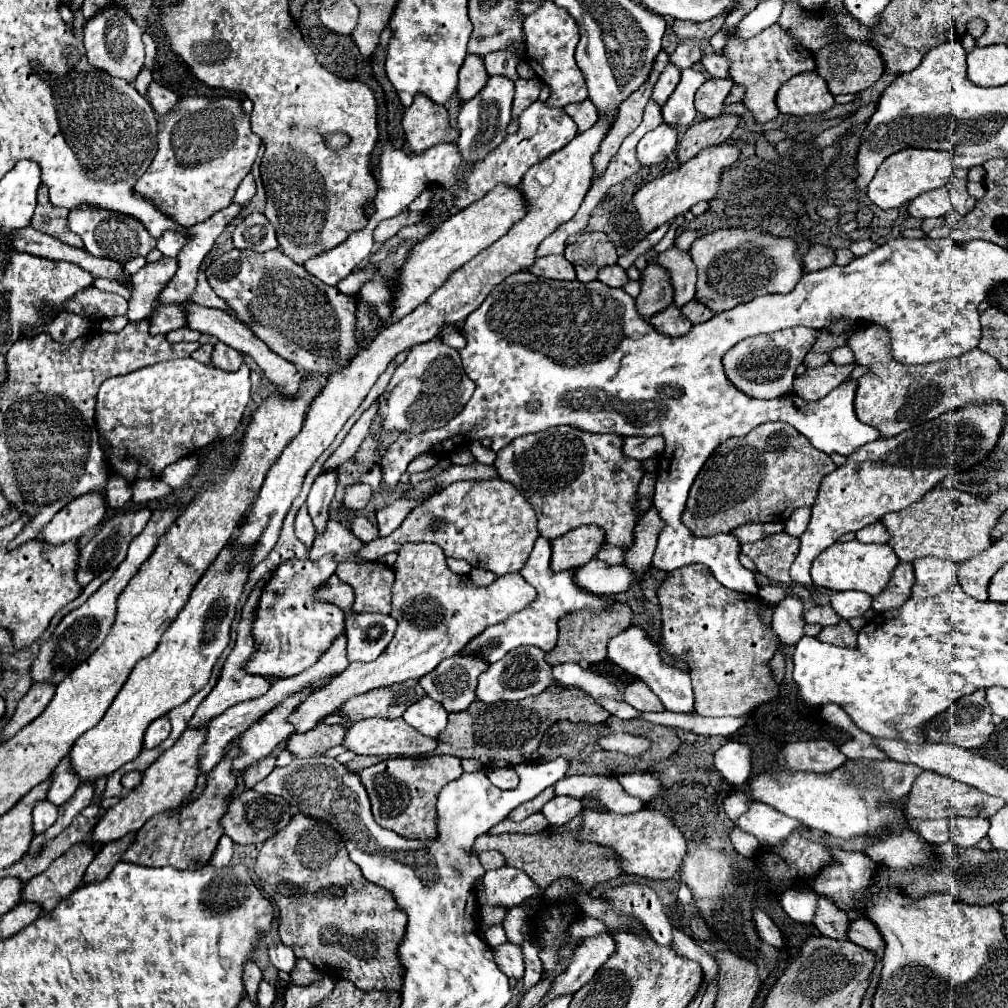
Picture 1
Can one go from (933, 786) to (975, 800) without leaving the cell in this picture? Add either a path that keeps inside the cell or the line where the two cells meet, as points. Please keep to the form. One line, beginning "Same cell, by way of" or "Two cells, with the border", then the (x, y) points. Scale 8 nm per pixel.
Same cell, by way of (954, 796)

